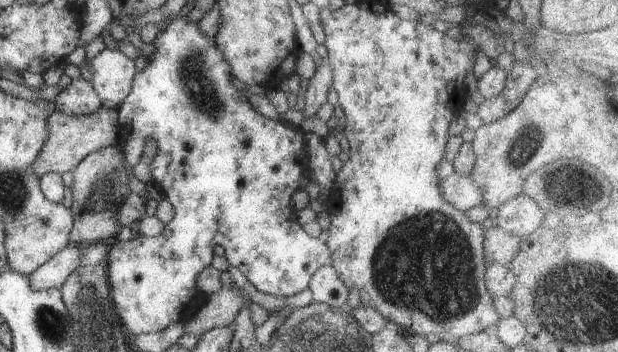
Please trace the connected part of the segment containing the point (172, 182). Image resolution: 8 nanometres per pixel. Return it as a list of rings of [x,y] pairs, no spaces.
[[[187,16],[176,18],[162,32],[158,33],[153,44],[156,46],[156,52],[147,59],[146,68],[136,74],[130,94],[124,98],[122,105],[117,110],[117,122],[118,129],[120,129],[121,148],[123,149],[126,163],[130,167],[135,167],[140,162],[143,152],[145,152],[144,146],[148,140],[156,144],[156,155],[154,160],[152,160],[152,164],[150,164],[152,181],[162,188],[163,196],[174,206],[175,218],[165,226],[164,231],[159,236],[144,237],[143,235],[138,235],[134,240],[130,240],[130,242],[114,242],[109,248],[107,258],[110,297],[112,302],[114,302],[116,313],[124,326],[127,336],[159,332],[160,330],[164,330],[166,326],[174,324],[174,322],[186,322],[194,315],[194,312],[201,306],[204,299],[204,294],[198,292],[198,288],[196,288],[196,278],[198,278],[198,274],[204,268],[211,265],[216,246],[222,246],[224,248],[228,263],[240,269],[242,274],[248,279],[247,281],[254,288],[270,296],[288,298],[301,293],[307,288],[310,288],[312,276],[322,266],[332,264],[328,244],[322,242],[319,238],[312,238],[312,236],[306,234],[302,225],[297,223],[296,214],[292,214],[292,208],[290,208],[292,194],[300,190],[298,182],[300,182],[300,176],[305,174],[306,166],[308,165],[305,154],[306,133],[301,128],[295,129],[294,127],[289,127],[285,121],[265,118],[260,112],[254,109],[254,106],[250,104],[248,99],[242,96],[242,91],[237,90],[234,84],[232,84],[233,76],[230,74],[228,62],[224,60],[220,48],[214,44],[213,37],[209,38],[200,30],[199,22],[192,22]]]

